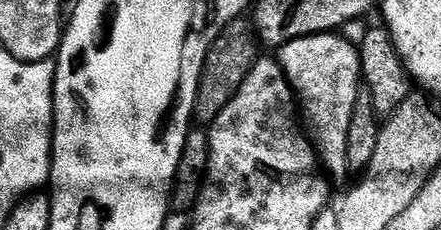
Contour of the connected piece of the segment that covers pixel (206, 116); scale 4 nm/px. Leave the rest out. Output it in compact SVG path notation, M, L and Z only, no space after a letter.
M245 17L230 21L215 37L203 61L203 69L195 93L193 119L196 122L205 123L201 125L212 125L219 117L219 113L227 109L227 101L231 101L231 97L239 93L239 85L243 85L247 73L251 73L254 63L259 58L257 47L259 48L259 43L255 38L255 28L252 22Z

